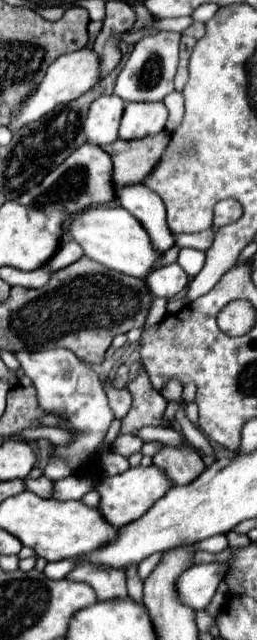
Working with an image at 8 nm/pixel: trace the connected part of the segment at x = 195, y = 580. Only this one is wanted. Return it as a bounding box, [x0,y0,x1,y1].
[175,563,227,611]

